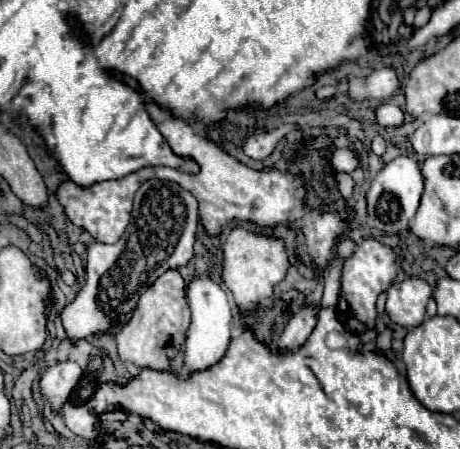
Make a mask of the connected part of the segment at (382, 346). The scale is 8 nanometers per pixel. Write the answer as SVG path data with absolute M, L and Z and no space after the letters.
M386 327L382 333L377 335L376 349L382 353L385 353L391 349L391 344L392 344L392 330Z

